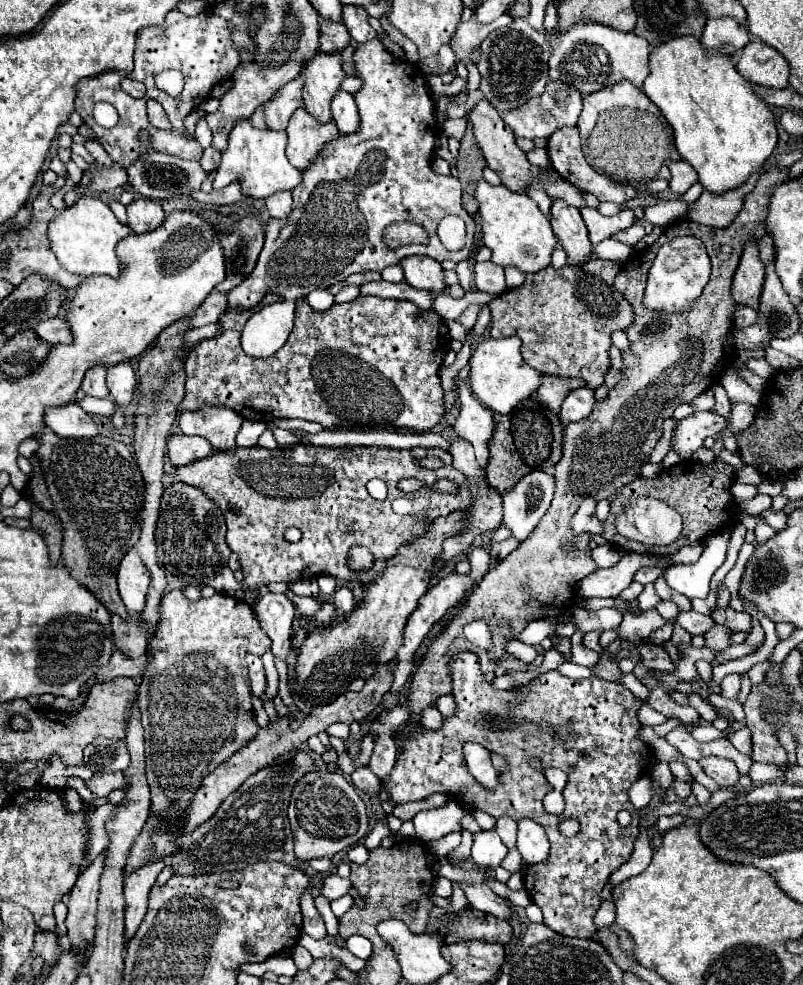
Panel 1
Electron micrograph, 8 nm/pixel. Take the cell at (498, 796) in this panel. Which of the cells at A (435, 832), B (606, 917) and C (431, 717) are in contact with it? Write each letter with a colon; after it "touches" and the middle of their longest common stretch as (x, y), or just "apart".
A: touches (461, 802)
B: touches (595, 914)
C: touches (433, 729)

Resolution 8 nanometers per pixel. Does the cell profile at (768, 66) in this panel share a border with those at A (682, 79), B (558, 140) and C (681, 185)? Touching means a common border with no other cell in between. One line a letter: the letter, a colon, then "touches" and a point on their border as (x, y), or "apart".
A: touches (741, 74)
B: apart
C: apart

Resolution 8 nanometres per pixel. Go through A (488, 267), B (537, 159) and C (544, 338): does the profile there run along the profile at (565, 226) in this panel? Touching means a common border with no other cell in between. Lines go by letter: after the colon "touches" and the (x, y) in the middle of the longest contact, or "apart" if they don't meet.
A: apart
B: apart
C: touches (581, 262)

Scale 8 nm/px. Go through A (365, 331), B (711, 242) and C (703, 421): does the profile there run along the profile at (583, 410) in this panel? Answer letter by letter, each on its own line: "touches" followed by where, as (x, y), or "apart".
A: apart
B: touches (581, 418)
C: apart

